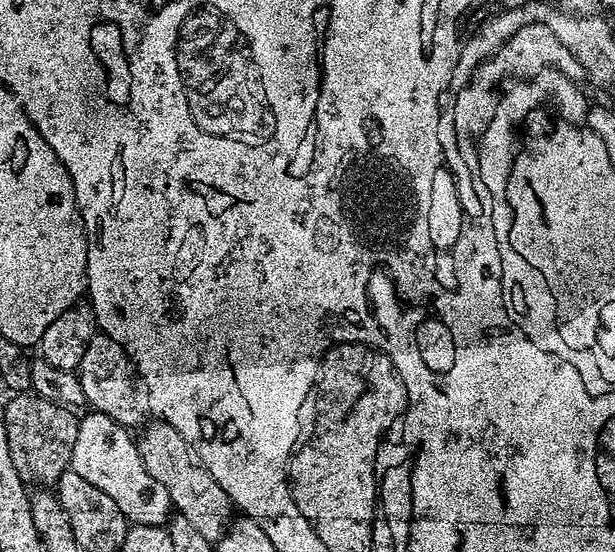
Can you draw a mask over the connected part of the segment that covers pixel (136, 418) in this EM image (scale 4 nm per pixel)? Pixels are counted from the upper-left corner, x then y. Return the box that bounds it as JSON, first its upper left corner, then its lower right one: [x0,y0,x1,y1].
[76,332,151,429]

